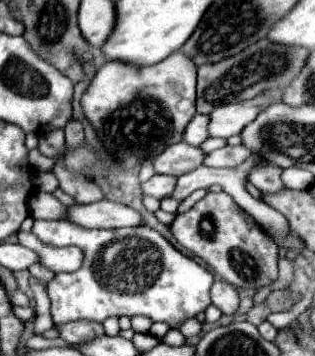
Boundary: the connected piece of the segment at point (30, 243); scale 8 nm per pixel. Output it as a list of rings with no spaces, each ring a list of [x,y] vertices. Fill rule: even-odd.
[[[18,231],[18,243],[34,249],[40,257],[40,263],[48,269],[52,269],[54,273],[70,273],[76,271],[82,265],[82,251],[78,247],[52,247],[52,245],[44,245],[36,235],[32,235],[32,231]]]

